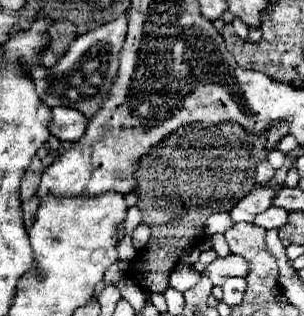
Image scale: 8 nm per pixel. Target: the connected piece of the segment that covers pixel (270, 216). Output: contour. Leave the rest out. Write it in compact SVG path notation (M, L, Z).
M269 207L267 211L259 213L255 217L255 225L263 227L263 229L279 229L281 225L285 225L287 221L287 211L285 209L277 209L277 207Z

